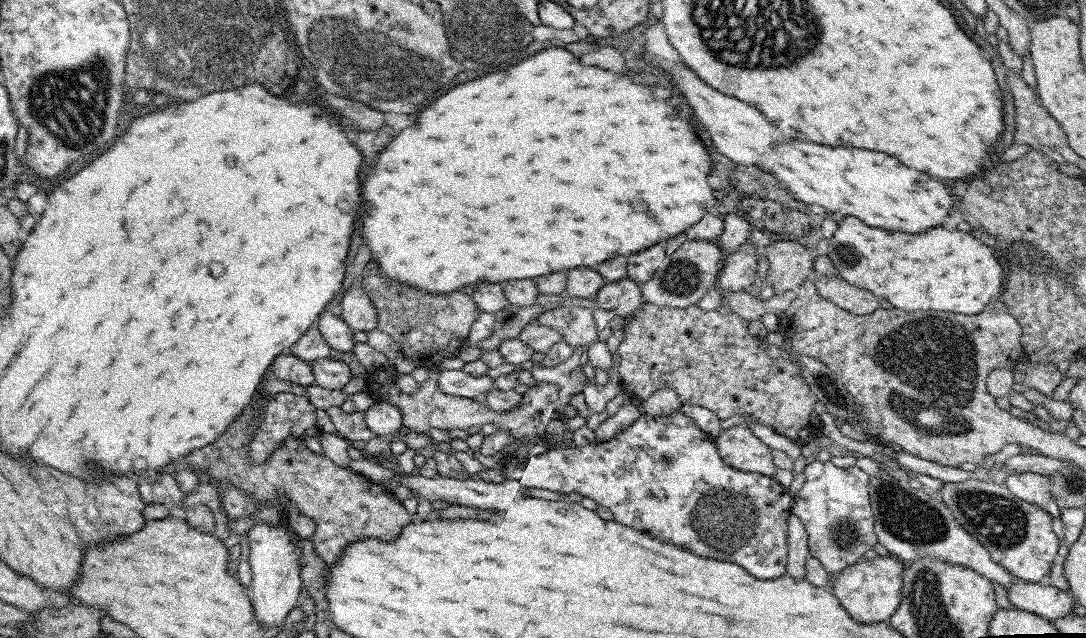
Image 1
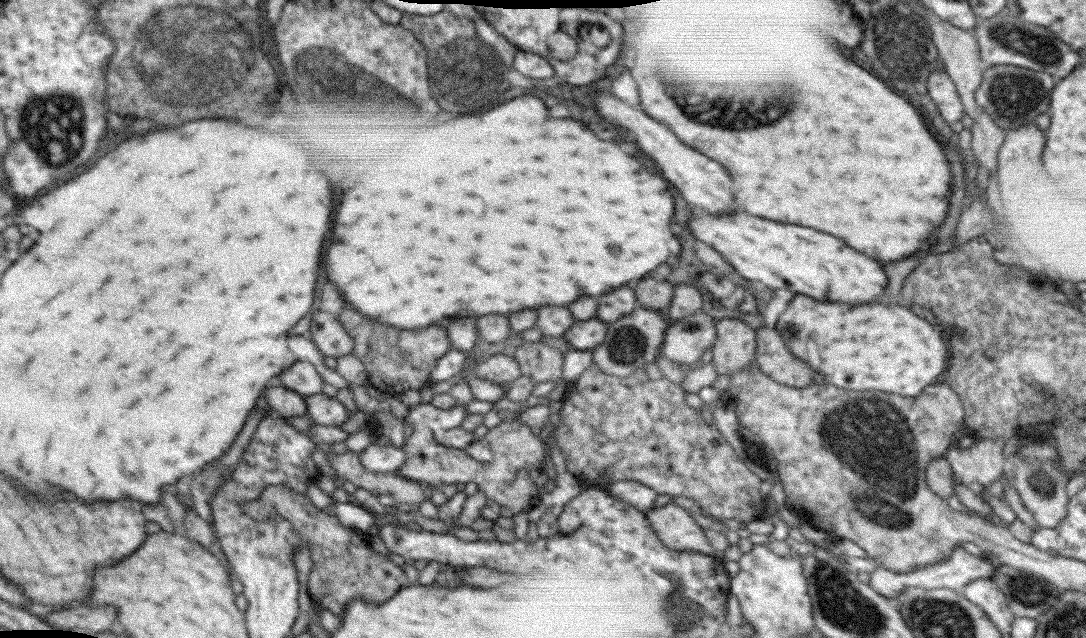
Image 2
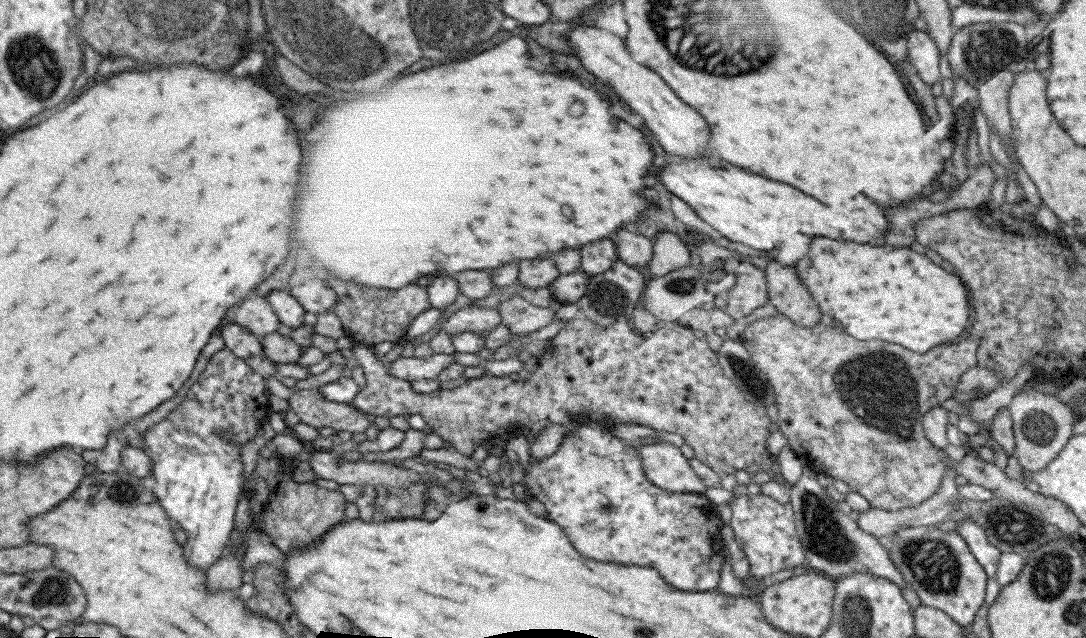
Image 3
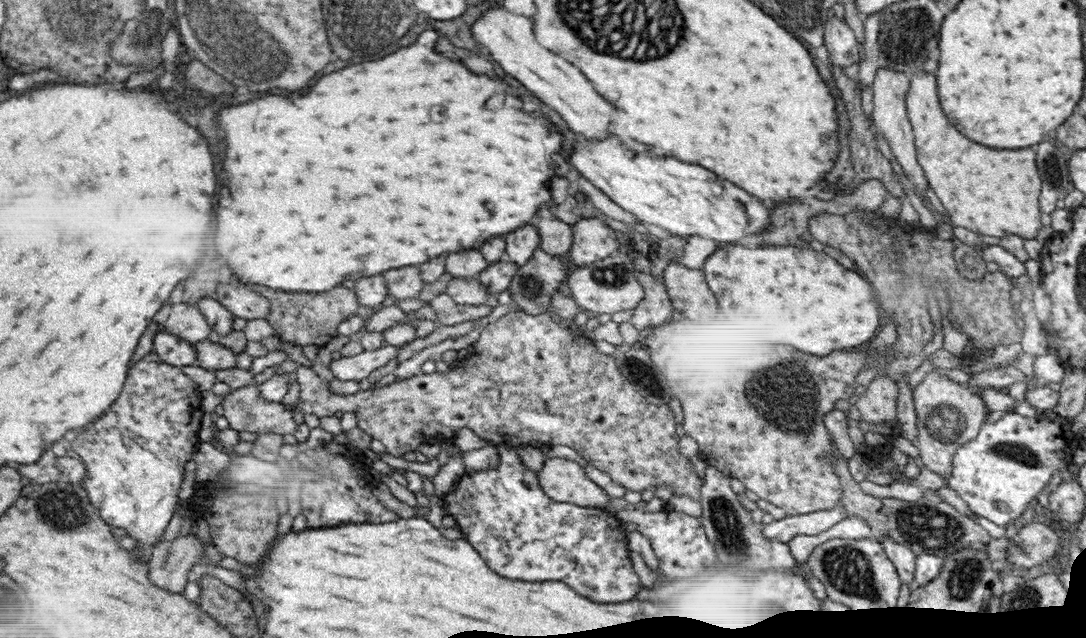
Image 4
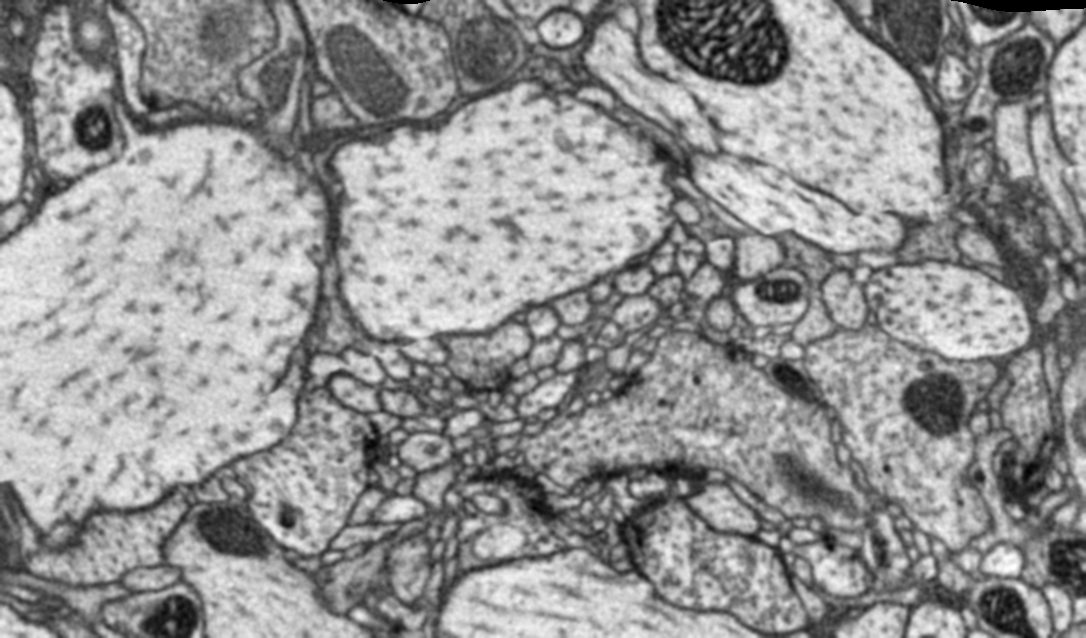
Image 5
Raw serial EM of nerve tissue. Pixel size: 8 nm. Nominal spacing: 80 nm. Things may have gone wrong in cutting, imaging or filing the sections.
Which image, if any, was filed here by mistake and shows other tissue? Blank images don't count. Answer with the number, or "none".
none

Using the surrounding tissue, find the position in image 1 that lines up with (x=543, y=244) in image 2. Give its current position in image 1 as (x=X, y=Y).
(x=565, y=205)

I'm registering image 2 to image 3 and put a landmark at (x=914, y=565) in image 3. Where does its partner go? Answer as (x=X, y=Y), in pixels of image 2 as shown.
(x=928, y=632)

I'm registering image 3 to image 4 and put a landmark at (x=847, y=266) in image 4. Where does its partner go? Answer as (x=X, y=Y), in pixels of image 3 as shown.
(x=945, y=265)

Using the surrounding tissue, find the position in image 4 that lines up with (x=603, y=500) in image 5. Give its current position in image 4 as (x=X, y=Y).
(x=435, y=470)

